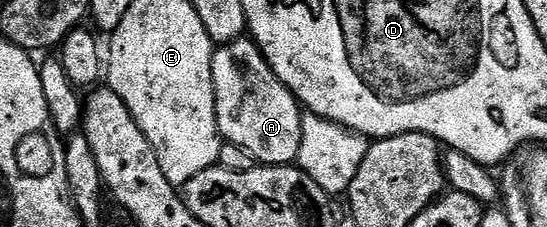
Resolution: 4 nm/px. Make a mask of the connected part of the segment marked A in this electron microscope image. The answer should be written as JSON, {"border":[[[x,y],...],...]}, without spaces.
{"border":[[[252,39],[232,41],[213,54],[217,126],[226,142],[245,149],[261,165],[291,165],[301,146],[302,106],[271,71],[261,48]]]}

